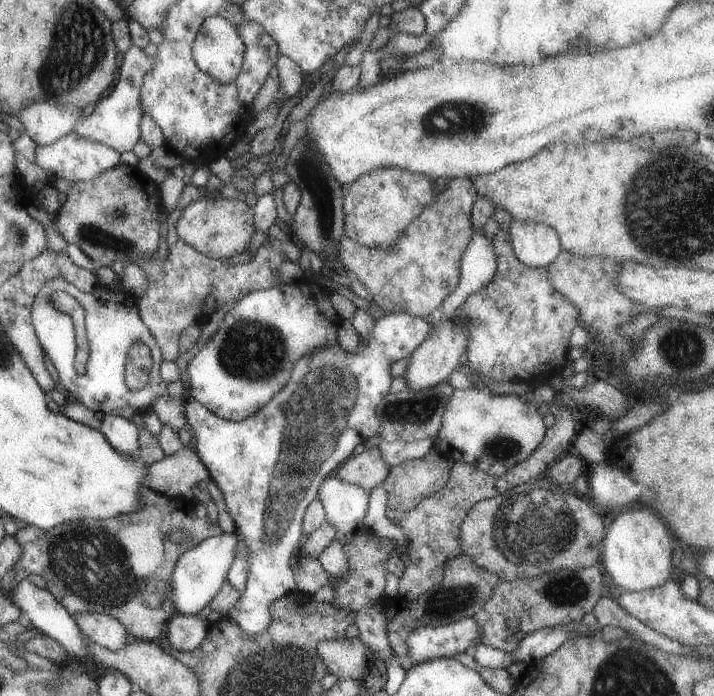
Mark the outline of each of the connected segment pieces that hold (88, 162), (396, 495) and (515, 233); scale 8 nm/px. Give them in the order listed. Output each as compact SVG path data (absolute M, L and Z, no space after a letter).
M69 132L49 145L36 144L35 152L33 152L35 164L46 173L51 184L57 179L67 180L71 183L92 180L104 171L118 166L120 164L119 157L119 152L103 144L86 140L73 132Z
M432 451L419 459L408 459L390 468L387 477L381 482L386 493L386 509L393 511L412 510L421 500L428 495L438 492L448 480L448 473L454 464L449 458L443 457Z
M513 218L508 226L512 252L527 267L545 269L562 252L555 230L545 224Z

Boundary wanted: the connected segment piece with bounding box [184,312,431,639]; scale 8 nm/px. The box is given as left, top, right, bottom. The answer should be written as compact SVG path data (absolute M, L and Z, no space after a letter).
M391 312L385 313L380 318L374 320L369 334L366 338L363 338L357 348L353 352L345 352L337 343L333 345L326 345L325 347L319 347L314 349L312 352L299 356L289 370L289 380L285 382L285 385L273 394L266 404L257 408L250 416L239 421L224 420L220 417L215 417L211 412L207 411L199 402L195 400L184 402L184 416L187 424L191 430L195 432L195 452L199 461L205 466L207 473L210 476L210 480L217 486L217 489L223 496L223 501L229 514L230 520L232 521L232 531L238 533L239 537L242 537L243 542L243 557L246 559L246 582L244 592L239 596L236 606L231 608L228 613L232 620L235 620L236 628L240 631L241 635L244 635L247 639L255 639L259 637L271 623L270 615L268 612L268 605L281 596L286 595L287 592L296 590L296 581L294 580L295 574L291 569L291 561L293 556L296 554L297 548L300 546L304 535L302 532L302 520L307 509L307 506L313 501L317 500L317 494L319 486L323 483L325 478L329 477L329 474L333 470L337 469L353 452L354 448L359 444L363 443L366 439L379 435L380 423L375 417L375 410L379 400L385 394L388 394L392 377L389 373L389 366L398 359L407 359L419 344L427 337L430 330L430 324L425 323L422 318L410 316L405 312Z

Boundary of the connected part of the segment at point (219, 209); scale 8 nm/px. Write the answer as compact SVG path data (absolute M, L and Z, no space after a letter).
M198 199L181 210L175 222L177 239L207 257L228 259L246 251L256 232L253 227L253 210L243 199Z

